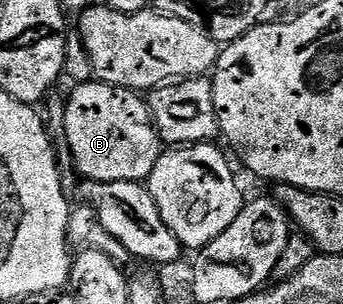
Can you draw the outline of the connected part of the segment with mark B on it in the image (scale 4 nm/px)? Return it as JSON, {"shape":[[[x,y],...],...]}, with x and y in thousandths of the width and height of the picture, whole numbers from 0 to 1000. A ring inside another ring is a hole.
{"shape":[[[262,270],[210,296],[190,336],[184,451],[239,582],[289,599],[431,595],[475,497],[431,339],[402,306],[329,276]]]}

